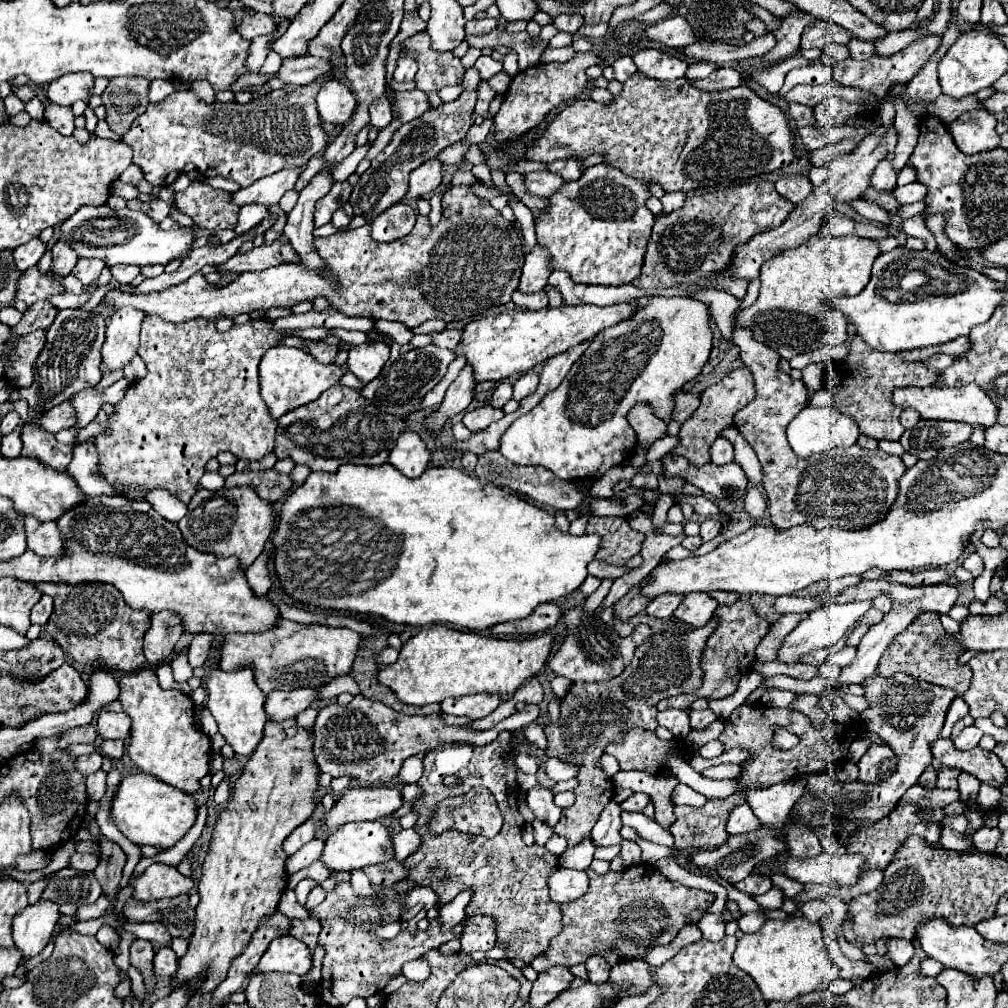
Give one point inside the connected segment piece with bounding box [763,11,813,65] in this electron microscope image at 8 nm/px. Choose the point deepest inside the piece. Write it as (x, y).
(788, 34)

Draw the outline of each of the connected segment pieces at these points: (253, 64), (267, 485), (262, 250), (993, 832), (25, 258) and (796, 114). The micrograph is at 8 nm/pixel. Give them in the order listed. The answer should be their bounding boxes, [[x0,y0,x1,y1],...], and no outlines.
[[247,33,275,73],[225,469,293,501],[217,235,297,273],[971,827,1001,851],[13,239,47,271],[789,103,815,127]]

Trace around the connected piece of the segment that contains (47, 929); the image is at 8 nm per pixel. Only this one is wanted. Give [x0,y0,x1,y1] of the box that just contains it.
[13,899,59,957]

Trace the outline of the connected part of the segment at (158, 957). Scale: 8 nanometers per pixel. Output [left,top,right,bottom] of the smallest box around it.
[153,947,177,977]

